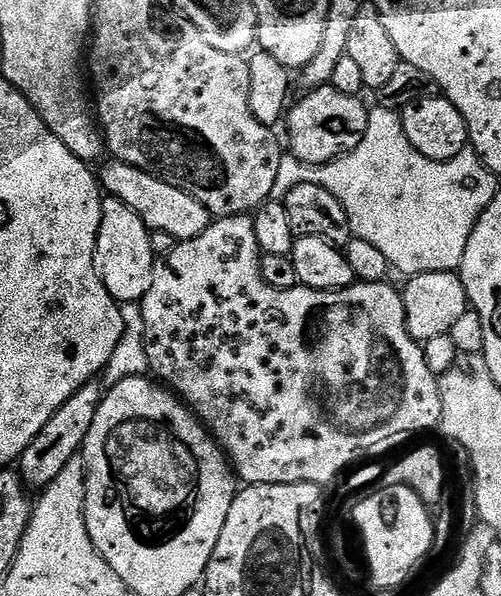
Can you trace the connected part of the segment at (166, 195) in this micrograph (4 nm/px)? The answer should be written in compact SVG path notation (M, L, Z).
M111 161L98 171L98 182L111 198L130 205L151 232L170 233L178 241L193 239L201 235L214 221L214 217L190 193L162 181L157 175L144 171L129 163Z

